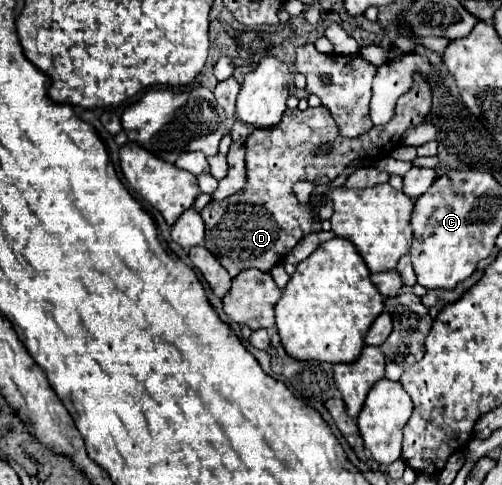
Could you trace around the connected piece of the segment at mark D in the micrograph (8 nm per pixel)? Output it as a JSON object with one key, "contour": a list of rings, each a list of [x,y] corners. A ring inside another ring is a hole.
{"contour":[[[415,72],[413,86],[397,100],[395,116],[385,126],[373,126],[371,132],[359,138],[341,138],[337,124],[325,106],[307,108],[305,112],[295,108],[287,110],[277,128],[255,130],[249,134],[247,168],[253,168],[247,186],[237,194],[209,202],[201,216],[205,220],[205,246],[227,268],[231,276],[241,270],[257,268],[269,272],[275,264],[295,248],[295,244],[307,234],[319,232],[321,224],[313,218],[313,206],[301,204],[293,192],[293,184],[307,180],[315,186],[335,180],[357,158],[383,158],[389,156],[403,140],[409,126],[421,124],[431,112],[431,88],[429,82]],[[331,140],[329,154],[317,154],[317,146]]]}

